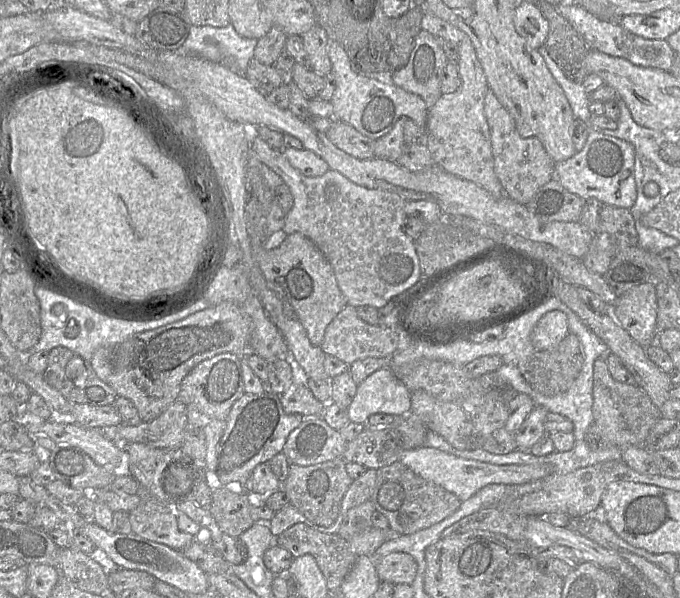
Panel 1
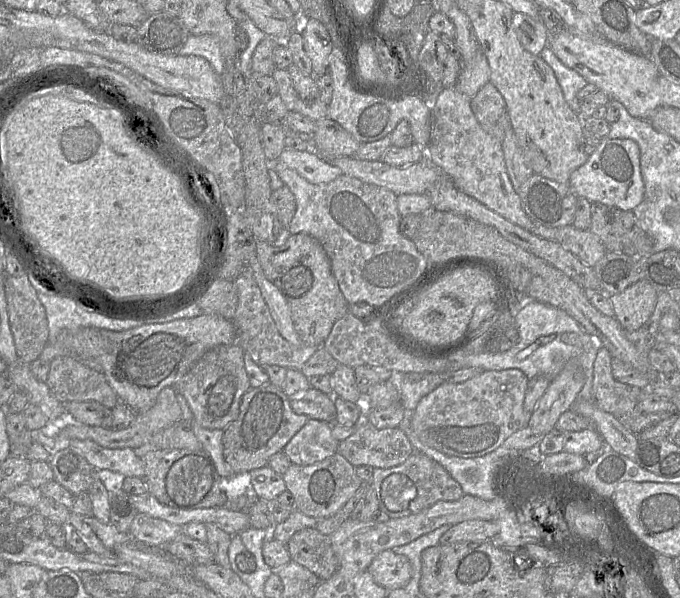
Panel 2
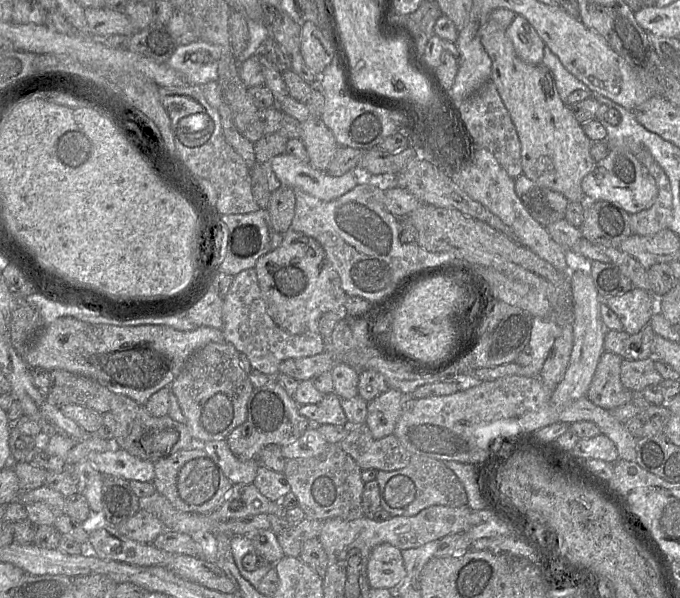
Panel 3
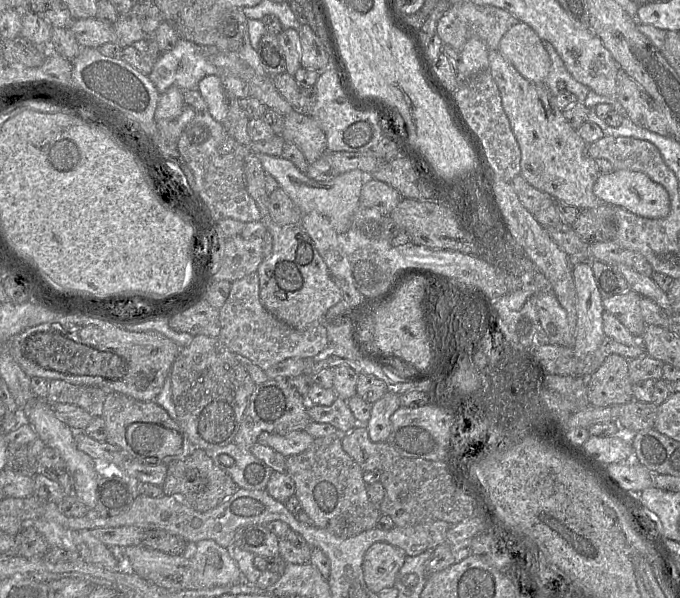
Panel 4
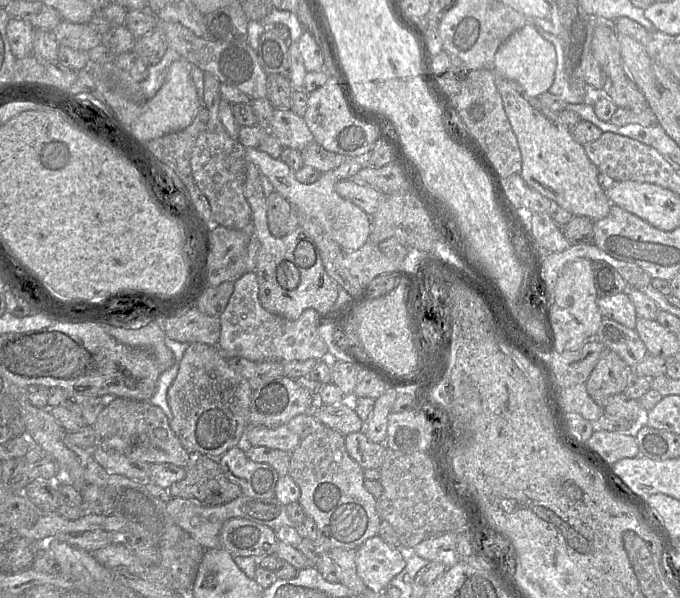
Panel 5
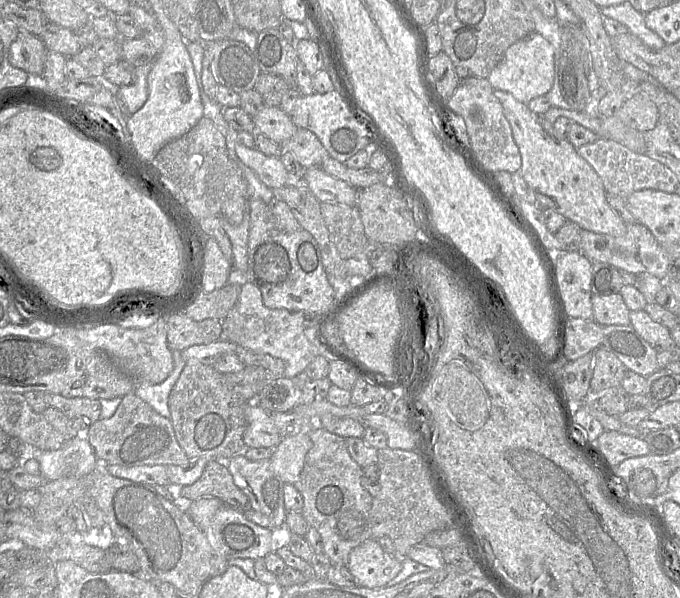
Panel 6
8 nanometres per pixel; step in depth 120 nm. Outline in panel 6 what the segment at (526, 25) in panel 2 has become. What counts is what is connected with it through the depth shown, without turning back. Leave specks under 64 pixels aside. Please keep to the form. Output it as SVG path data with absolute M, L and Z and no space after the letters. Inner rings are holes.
M533 32L512 44L505 51L502 60L490 72L487 79L494 90L508 92L524 104L534 98L544 96L553 86L553 46L540 34Z

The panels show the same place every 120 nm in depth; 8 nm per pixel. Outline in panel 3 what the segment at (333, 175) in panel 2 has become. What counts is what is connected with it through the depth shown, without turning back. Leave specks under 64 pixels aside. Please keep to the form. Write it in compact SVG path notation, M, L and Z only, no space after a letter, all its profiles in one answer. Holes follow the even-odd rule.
M287 153L271 158L269 168L282 186L300 189L325 202L339 198L357 184L368 182L366 179L370 178L359 170L351 170L338 177L330 176L326 171L316 170L309 163Z

